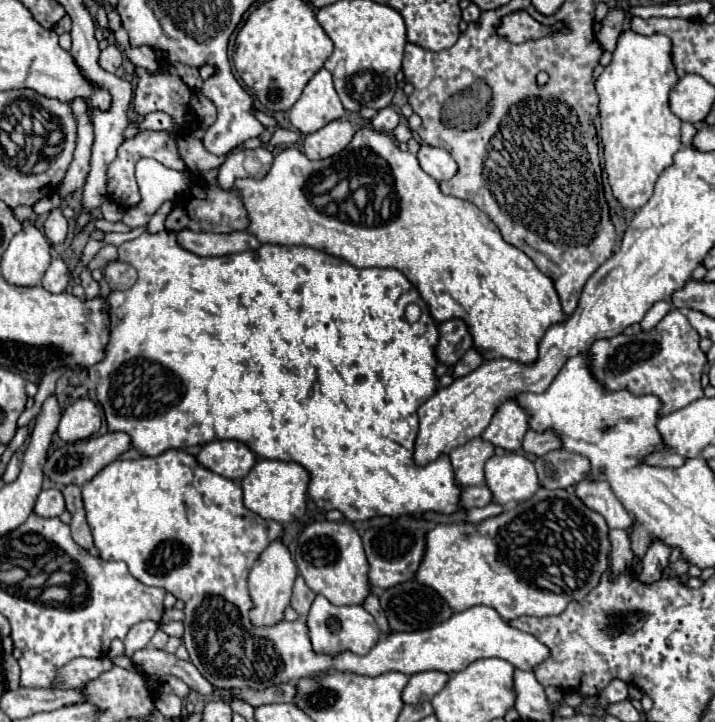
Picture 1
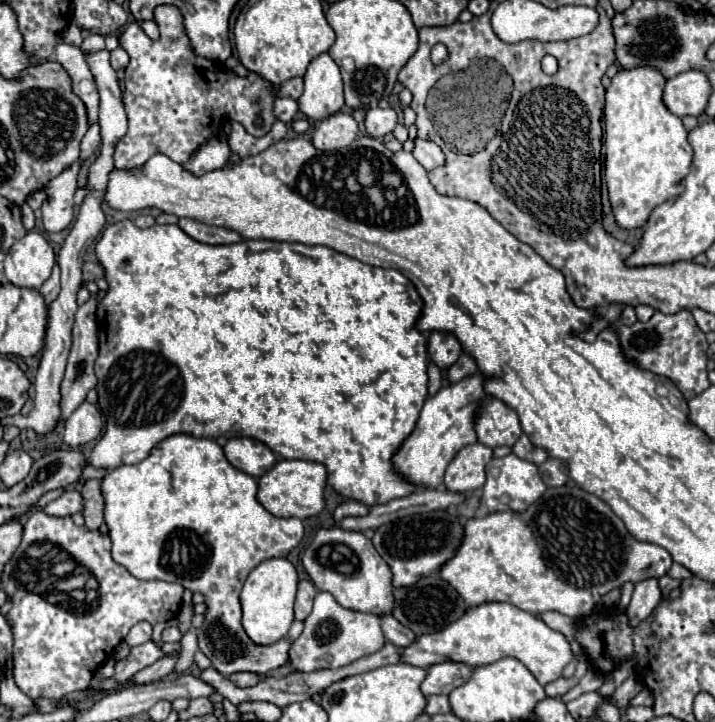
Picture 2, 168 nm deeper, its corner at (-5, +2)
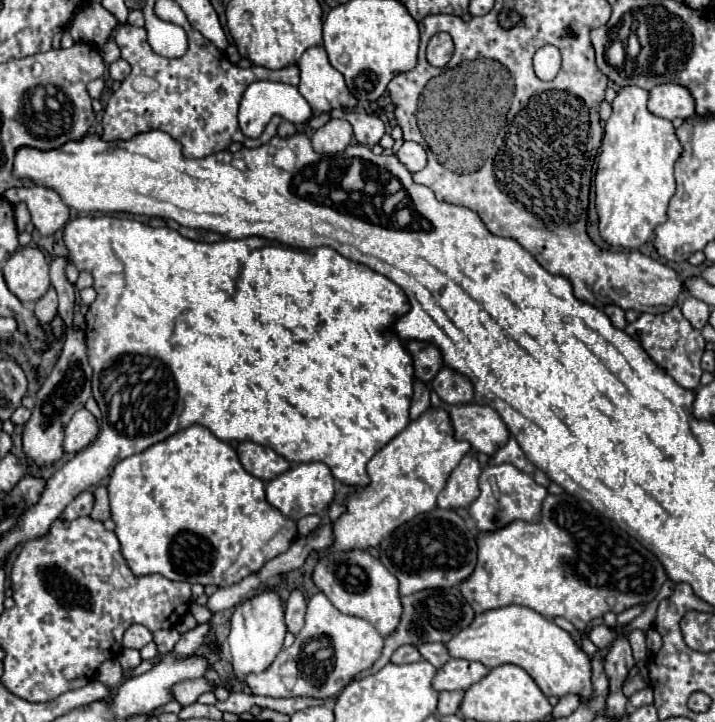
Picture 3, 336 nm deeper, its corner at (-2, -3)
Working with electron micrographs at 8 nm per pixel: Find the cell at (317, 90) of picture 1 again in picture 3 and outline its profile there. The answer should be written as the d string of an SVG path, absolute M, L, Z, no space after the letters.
M323 46L309 48L297 66L301 70L299 92L315 112L329 112L336 108L351 110L347 107L352 94L341 72L329 64Z

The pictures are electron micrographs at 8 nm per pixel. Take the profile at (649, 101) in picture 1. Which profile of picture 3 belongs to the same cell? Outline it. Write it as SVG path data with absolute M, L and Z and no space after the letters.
M637 86L619 90L599 148L595 174L599 234L615 248L641 248L655 226L667 220L667 204L675 194L673 166L681 154L681 144L673 124L647 110L647 98L649 92Z

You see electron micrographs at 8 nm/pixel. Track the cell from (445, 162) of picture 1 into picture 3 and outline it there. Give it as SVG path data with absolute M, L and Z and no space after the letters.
M403 142L403 146L397 152L397 158L409 172L423 170L427 164L427 152L417 142Z

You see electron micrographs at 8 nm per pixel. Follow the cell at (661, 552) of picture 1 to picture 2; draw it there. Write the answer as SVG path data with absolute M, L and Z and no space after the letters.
M644 579L640 583L636 583L632 601L628 605L628 617L630 617L630 625L638 625L640 621L644 621L652 609L660 603L662 593L658 587L658 579Z

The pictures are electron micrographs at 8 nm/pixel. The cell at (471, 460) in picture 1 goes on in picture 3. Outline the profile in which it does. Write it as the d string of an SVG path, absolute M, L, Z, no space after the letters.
M465 454L457 464L457 468L451 472L445 488L441 490L437 506L449 510L467 508L479 496L479 486L477 486L479 474L481 474L479 462L471 454Z

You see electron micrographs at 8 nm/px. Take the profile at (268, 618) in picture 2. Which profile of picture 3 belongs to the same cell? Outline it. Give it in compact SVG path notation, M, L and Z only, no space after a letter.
M263 590L253 600L239 604L231 618L231 632L229 632L233 678L243 684L247 674L267 670L283 646L285 632L287 632L287 628L283 622L283 602L277 592Z

